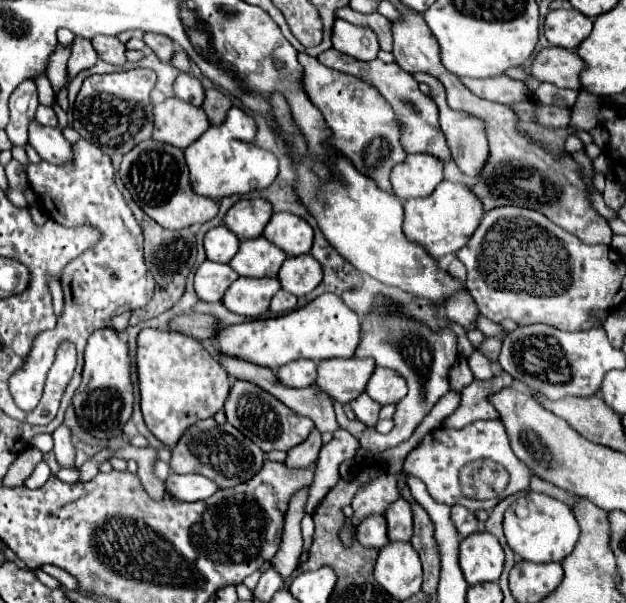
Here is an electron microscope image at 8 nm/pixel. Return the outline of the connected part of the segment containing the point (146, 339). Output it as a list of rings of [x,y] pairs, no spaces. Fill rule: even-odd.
[[[144,328],[138,336],[138,380],[142,396],[142,414],[150,432],[166,446],[174,446],[184,430],[222,410],[230,382],[228,372],[216,362],[216,358],[192,336],[176,330]]]

